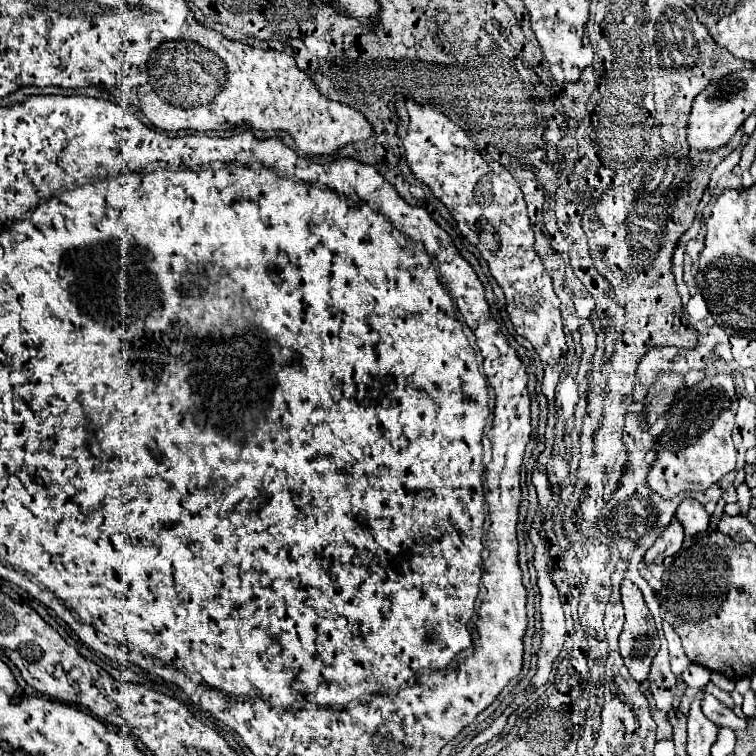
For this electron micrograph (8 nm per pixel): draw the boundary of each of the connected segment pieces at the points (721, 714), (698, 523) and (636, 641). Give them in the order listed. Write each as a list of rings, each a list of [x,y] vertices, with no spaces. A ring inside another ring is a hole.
[[[711,694],[705,696],[705,704],[703,704],[703,712],[705,716],[715,722],[717,726],[727,726],[731,730],[745,730],[747,728],[747,720],[743,718],[737,718],[733,714],[733,710],[725,708],[717,698],[713,698]]]
[[[685,498],[677,508],[677,520],[683,524],[685,534],[699,534],[709,528],[709,514],[695,498]]]
[[[623,580],[621,582],[621,602],[623,602],[623,608],[625,608],[625,626],[623,626],[623,632],[619,636],[621,656],[623,656],[625,666],[629,668],[629,674],[637,682],[643,682],[643,680],[647,680],[649,668],[651,668],[651,660],[655,658],[655,654],[659,650],[659,638],[657,638],[655,620],[653,620],[649,608],[645,606],[641,590],[631,580]]]

